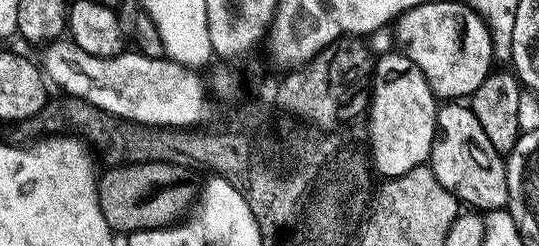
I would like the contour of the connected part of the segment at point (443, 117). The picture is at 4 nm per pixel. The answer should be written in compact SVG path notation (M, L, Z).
M442 103L438 106L438 128L428 158L430 170L463 206L474 211L506 209L508 179L503 154L492 147L480 119L466 103Z

